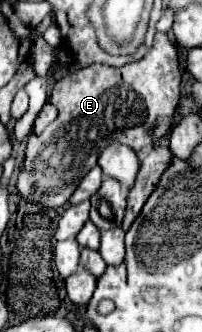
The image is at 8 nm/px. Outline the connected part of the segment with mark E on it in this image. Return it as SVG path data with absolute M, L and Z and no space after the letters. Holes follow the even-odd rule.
M155 33L153 47L139 61L131 61L123 67L95 63L57 79L49 101L59 109L59 115L43 133L29 135L23 169L17 177L17 195L43 209L63 207L109 143L125 143L135 153L151 147L165 137L175 123L181 97L179 83L177 51L167 33ZM153 123L157 123L157 127L153 135L147 135Z

